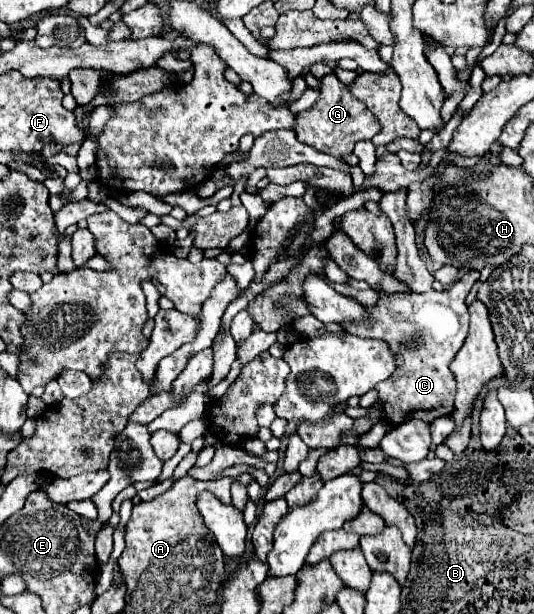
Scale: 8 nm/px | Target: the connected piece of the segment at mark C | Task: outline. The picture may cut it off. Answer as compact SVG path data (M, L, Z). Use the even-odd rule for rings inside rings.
M470 271L440 293L380 293L378 305L372 307L372 325L342 325L350 335L388 341L390 349L396 353L396 371L376 387L378 405L384 409L384 419L388 423L400 425L410 419L424 419L430 423L436 417L452 413L456 377L450 371L450 361L466 339L468 307L464 299L478 277L478 271Z

